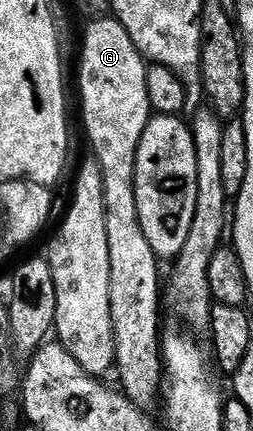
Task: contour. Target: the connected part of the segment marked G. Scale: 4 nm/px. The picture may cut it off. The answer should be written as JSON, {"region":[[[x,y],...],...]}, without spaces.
{"region":[[[112,16],[88,22],[85,46],[81,49],[81,113],[85,116],[85,133],[93,140],[97,152],[96,164],[101,171],[101,182],[105,192],[105,214],[107,215],[107,239],[111,247],[111,301],[113,315],[113,339],[115,342],[115,365],[121,368],[120,388],[125,396],[142,407],[149,407],[153,396],[158,396],[163,385],[163,358],[161,356],[161,269],[157,252],[147,243],[143,227],[139,223],[137,196],[133,186],[135,163],[139,139],[151,116],[147,89],[147,58],[135,47],[131,35],[120,21]]]}

